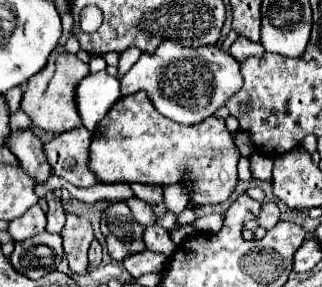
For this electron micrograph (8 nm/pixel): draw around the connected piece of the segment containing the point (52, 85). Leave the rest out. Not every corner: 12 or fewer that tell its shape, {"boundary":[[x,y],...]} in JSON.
{"boundary":[[53,51],[21,109],[55,135],[81,127],[75,89],[89,65]]}

